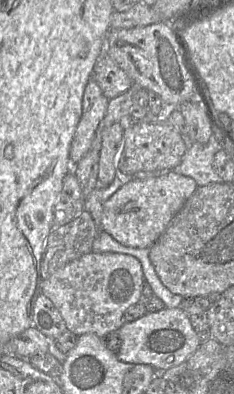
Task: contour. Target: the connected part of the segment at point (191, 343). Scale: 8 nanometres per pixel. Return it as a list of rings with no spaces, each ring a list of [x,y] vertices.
[[[165,307],[158,312],[146,313],[141,318],[124,323],[118,332],[121,345],[116,351],[117,358],[125,363],[150,365],[159,374],[186,362],[201,344],[190,317],[179,307]]]

